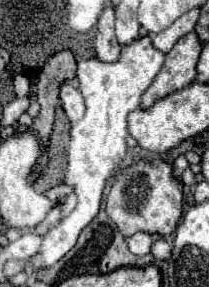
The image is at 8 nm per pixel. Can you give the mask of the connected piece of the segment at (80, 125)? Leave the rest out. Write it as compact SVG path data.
M141 36L129 44L123 44L121 56L117 62L101 62L99 58L87 58L87 60L77 62L79 90L83 92L87 112L71 128L71 142L69 142L69 156L67 156L69 166L65 172L65 182L75 188L79 202L75 210L63 222L55 224L45 234L39 254L31 258L31 262L37 268L53 266L61 256L65 256L75 246L81 230L97 216L101 208L101 196L103 196L105 182L119 168L127 152L125 140L129 132L127 132L125 118L131 110L135 110L141 104L143 92L151 86L163 62L165 62L165 54L153 46L149 36Z

